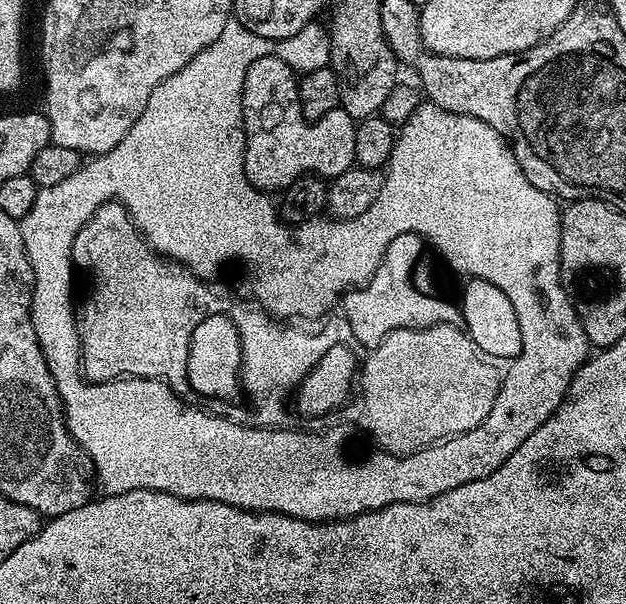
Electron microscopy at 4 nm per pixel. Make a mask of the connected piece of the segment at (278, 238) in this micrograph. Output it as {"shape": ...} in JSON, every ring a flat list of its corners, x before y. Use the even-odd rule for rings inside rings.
{"shape":[[229,19,224,30,220,33,220,38,216,38,216,42,212,42,210,46,200,50,200,54,196,54,196,58,192,58,192,62,188,62,188,66,184,66,184,70,172,74,172,78,160,82,160,86,156,86,156,90,152,90,152,98,148,98,148,106,144,106,144,114,140,114,140,118,136,118,132,130,128,130,128,134,124,134,124,138,120,138,120,142,116,142,116,146,112,146,112,150,103,152,101,156,87,159,81,168,77,168,70,177,64,178,64,182,59,182,57,186,39,188,32,210,28,210,28,214,20,221,24,234,24,246,28,250,29,261,32,262,32,274,34,275,34,293,32,294,32,310,30,311,32,326,36,330,40,350,48,362,48,370,56,382,56,388,62,399,62,407,66,413,66,428,72,434,74,441,84,449,88,458,94,463,94,475,97,483,100,485,101,491,107,496,115,496,116,494,124,494,128,490,143,488,144,490,167,492,173,496,179,496,181,500,215,500,243,508,249,512,279,512,292,518,315,522,337,522,347,516,359,516,362,512,378,510,389,504,419,504,425,500,436,498,440,494,448,494,448,490,456,490,456,486,464,486,468,482,488,478,488,474,492,474,500,466,504,466,504,462,508,462,508,458,518,449,520,442,524,442,524,438,528,438,528,434,535,432,566,399,566,392,570,388,570,383,577,376,578,369,588,359,584,326,580,326,580,318,562,285,562,275,560,274,560,226,562,225,562,218,559,205,554,205,557,203,555,197,551,196,550,193,540,190,536,186,532,186,532,182,528,182,524,170,520,170,520,166,516,162,514,149,506,143,506,139,502,135,496,130,492,130,492,126,480,122,480,118,472,118,464,114,452,114,448,110,440,110,440,106,429,102,419,103,417,110,412,114,412,118,408,118,397,133,394,149,390,155,390,163,384,172,380,198,376,198,376,202,372,202,372,206,368,206,368,210,364,210,364,214,360,214,356,218,348,218,347,220,319,218,291,226,278,215,275,201,270,201,273,199,262,189,251,186,250,179,246,177,244,170,244,150,246,149,246,131,242,125,244,74,248,74,248,66,252,66,252,62,256,62,256,58,261,56,276,55,280,57,284,62,288,62,288,66,296,74,327,67,330,63,330,40,327,31,323,25,322,28,320,25,321,23,312,22,304,30,300,30,300,34,297,36,287,40,269,40,252,34,252,30,245,28,238,19],[111,202,123,204,126,207,126,211,134,219,135,226,145,236,146,241,150,243,155,252,161,254,171,252,174,256,180,256,182,260,187,260,187,263,194,264,194,268,198,268,199,272,214,272,214,269,225,269,228,264,238,263,242,267,242,276,246,279,246,288,251,292,249,295,252,297,253,303,259,305,271,316,281,318,286,322,298,318,294,316,303,316,306,319,303,321,306,322,314,322,317,316,323,315,322,317,325,317,331,311,329,308,333,304,335,307,347,292,361,288,362,285,370,281,372,274,376,274,376,266,380,266,380,262,384,258,384,250,388,250,388,242,392,242,392,238,397,238,400,234,414,232,417,236,422,237,429,247,431,244,456,271,463,272,464,277,486,279,498,286,500,290,504,290,505,297,512,302,520,322,520,331,523,334,523,352,514,360,509,361,502,377,500,394,496,398,488,418,484,418,479,428,473,428,459,436,451,436,450,439,442,441,441,444,433,444,407,456,393,456,390,452,381,450,373,450,374,452,368,453,367,456,354,456,353,442,338,428,330,428,327,432,293,432,293,427,290,426,260,428,235,424,234,421,226,420,223,416,218,420,213,420,210,416,202,416,199,411,195,413,191,408,182,408,182,405,178,404,178,400,175,400,174,396,167,392,164,380,148,380,145,376,132,376,121,380,91,382,86,379,82,370,82,342,79,329,76,327,76,300,74,304,74,296,70,293,70,283,73,282,74,275,76,275,76,269,72,263,74,239,78,231,86,225,88,218,92,218,92,214,97,208,101,204]]}

